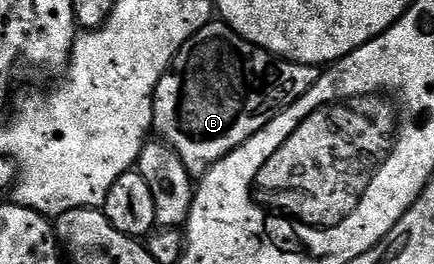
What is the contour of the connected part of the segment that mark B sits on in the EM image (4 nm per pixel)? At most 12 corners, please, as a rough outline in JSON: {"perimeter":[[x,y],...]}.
{"perimeter":[[225,23],[184,43],[153,132],[192,175],[318,82]]}

